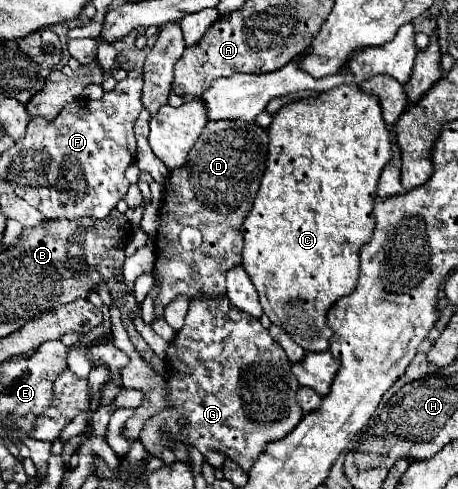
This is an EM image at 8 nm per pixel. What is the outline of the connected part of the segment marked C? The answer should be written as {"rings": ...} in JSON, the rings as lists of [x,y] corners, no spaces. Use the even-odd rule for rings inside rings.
{"rings":[[[343,85],[341,89],[331,89],[331,91],[315,97],[315,99],[301,99],[301,101],[295,101],[291,105],[285,105],[275,115],[275,119],[267,131],[269,131],[267,169],[265,169],[265,175],[261,179],[261,187],[257,191],[257,197],[253,201],[253,209],[249,211],[245,223],[241,225],[241,233],[243,233],[243,241],[245,241],[241,267],[247,271],[249,279],[253,281],[253,285],[259,293],[261,307],[263,307],[265,315],[271,319],[271,323],[281,327],[299,347],[307,349],[307,353],[311,353],[311,349],[315,353],[319,353],[319,351],[329,349],[329,339],[333,335],[333,329],[329,329],[329,325],[327,325],[327,311],[335,305],[337,299],[353,293],[355,283],[359,279],[359,249],[361,249],[361,245],[365,245],[371,239],[371,233],[375,227],[373,203],[377,197],[379,175],[391,159],[391,133],[389,133],[389,129],[381,117],[381,107],[379,107],[377,99],[373,99],[373,95],[365,95],[363,91],[359,91],[357,85]]]}

